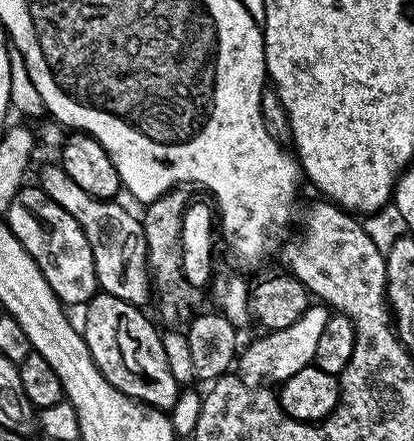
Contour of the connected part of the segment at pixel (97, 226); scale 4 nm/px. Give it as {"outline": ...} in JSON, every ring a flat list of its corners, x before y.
{"outline":[[54,162,40,172,39,187,54,202,58,202,80,223,88,236,90,250,94,254,96,283,111,296,120,296,137,306,150,296,150,273,148,271,148,247,144,241,144,225,128,212,123,212,118,203,91,199,65,174,61,165]]}

